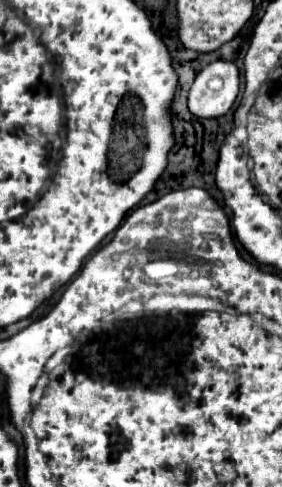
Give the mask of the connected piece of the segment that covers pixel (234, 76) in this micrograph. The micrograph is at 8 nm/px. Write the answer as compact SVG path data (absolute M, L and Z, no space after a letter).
M216 60L198 72L188 94L188 108L198 118L218 118L232 108L238 92L238 68L232 62Z

